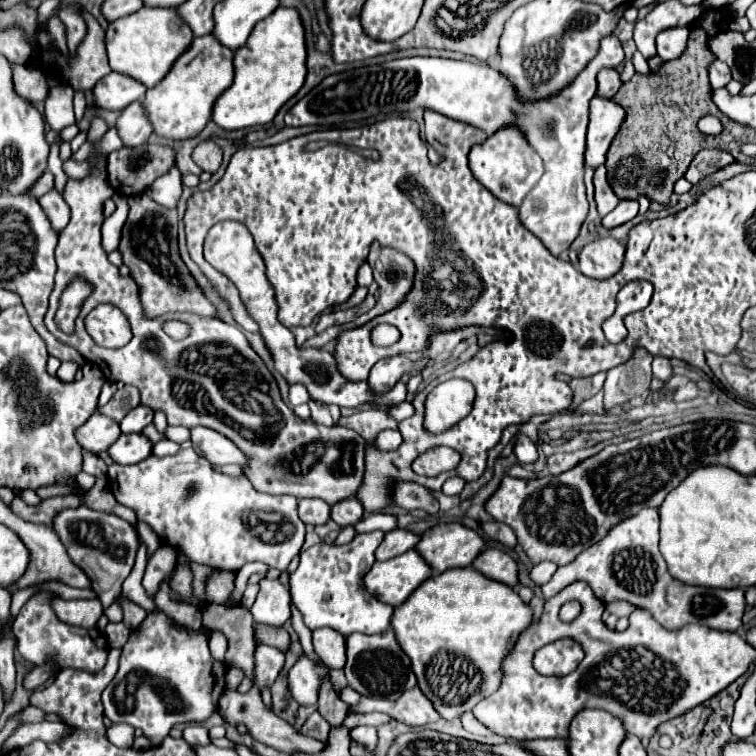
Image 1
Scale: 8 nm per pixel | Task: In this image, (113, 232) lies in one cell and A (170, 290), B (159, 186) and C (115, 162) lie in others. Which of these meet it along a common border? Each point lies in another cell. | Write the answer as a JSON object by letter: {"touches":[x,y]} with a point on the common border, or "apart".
{"A":{"touches":[123,224]},"B":"apart","C":{"touches":[121,194]}}

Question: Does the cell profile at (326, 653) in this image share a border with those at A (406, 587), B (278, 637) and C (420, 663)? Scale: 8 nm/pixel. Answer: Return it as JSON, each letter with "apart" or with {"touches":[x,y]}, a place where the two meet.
{"A":"apart","B":"apart","C":"apart"}

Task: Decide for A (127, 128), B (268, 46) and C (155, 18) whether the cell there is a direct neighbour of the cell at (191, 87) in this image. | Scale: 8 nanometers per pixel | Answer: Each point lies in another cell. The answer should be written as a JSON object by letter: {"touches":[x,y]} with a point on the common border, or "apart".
{"A":{"touches":[147,116]},"B":{"touches":[227,88]},"C":{"touches":[173,64]}}

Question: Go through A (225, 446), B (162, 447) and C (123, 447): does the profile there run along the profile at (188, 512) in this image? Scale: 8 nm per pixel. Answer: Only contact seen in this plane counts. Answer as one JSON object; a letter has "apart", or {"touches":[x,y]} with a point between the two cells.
{"A":{"touches":[202,456]},"B":{"touches":[166,456]},"C":{"touches":[132,464]}}

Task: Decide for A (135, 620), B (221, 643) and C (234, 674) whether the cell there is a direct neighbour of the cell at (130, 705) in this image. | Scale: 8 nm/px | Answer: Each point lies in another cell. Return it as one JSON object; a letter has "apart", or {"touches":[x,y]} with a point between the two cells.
{"A":{"touches":[140,623]},"B":{"touches":[211,654]},"C":{"touches":[224,677]}}

